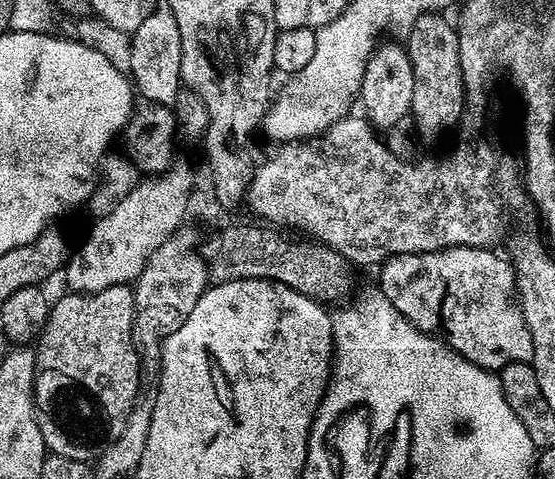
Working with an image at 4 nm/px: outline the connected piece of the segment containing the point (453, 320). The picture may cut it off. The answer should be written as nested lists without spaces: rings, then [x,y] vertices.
[[[442,248],[439,252],[429,253],[403,253],[400,256],[391,256],[381,264],[378,269],[378,287],[383,293],[383,297],[403,315],[411,325],[421,332],[428,333],[447,345],[448,348],[458,352],[469,362],[473,362],[477,367],[484,370],[502,370],[506,364],[522,364],[530,361],[534,357],[533,342],[527,329],[527,323],[523,317],[523,312],[519,309],[519,301],[515,290],[515,270],[510,259],[501,257],[491,248]]]

